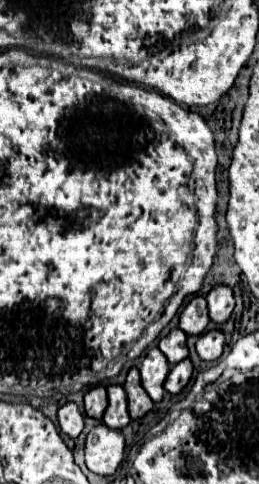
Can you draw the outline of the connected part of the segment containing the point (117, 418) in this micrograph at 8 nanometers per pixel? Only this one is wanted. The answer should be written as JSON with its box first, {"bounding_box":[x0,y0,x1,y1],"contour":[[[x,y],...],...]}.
{"bounding_box":[102,385,130,429],"contour":[[[120,385],[108,387],[108,409],[104,413],[102,423],[110,429],[124,429],[130,423],[130,415],[126,411],[126,393]]]}

